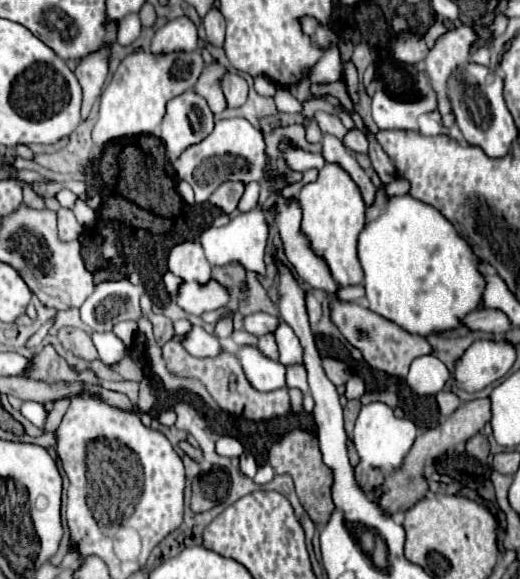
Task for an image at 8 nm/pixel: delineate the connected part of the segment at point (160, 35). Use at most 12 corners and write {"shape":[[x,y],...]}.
{"shape":[[179,17],[157,29],[149,53],[197,49],[197,27]]}

